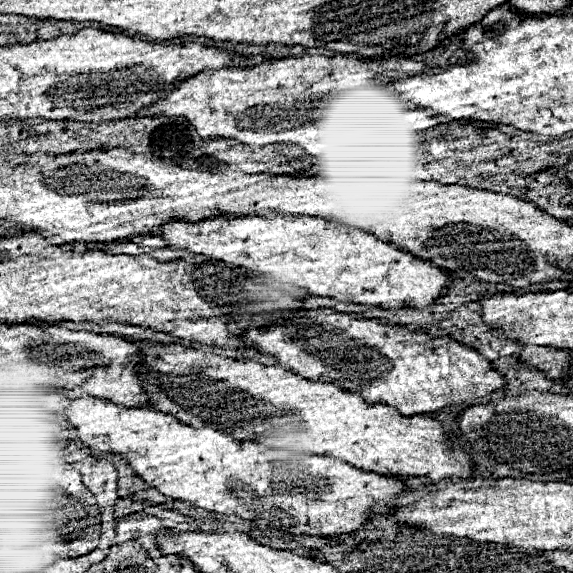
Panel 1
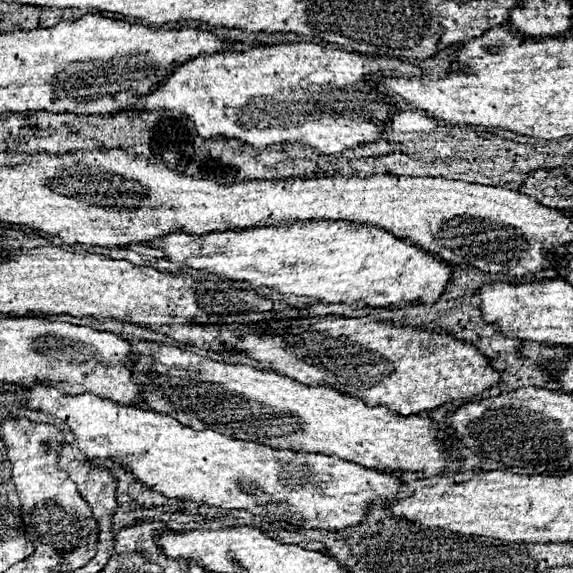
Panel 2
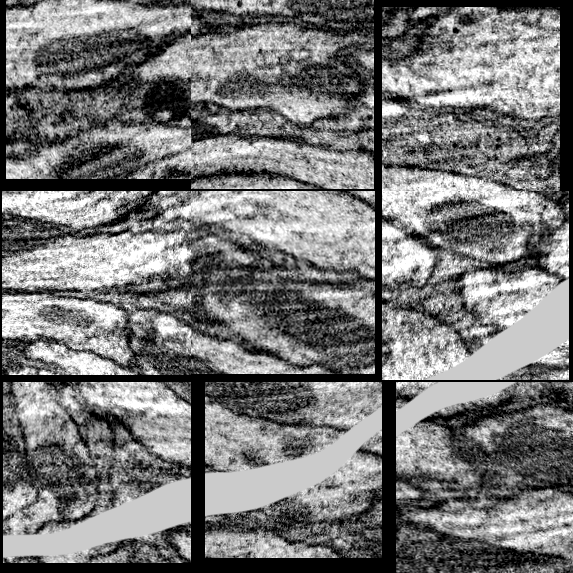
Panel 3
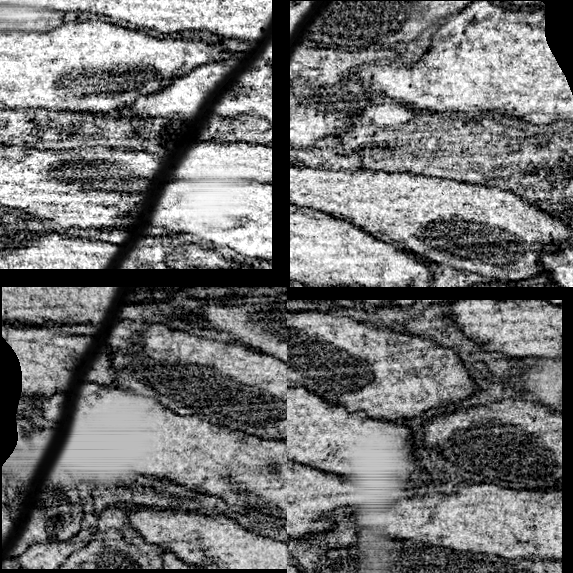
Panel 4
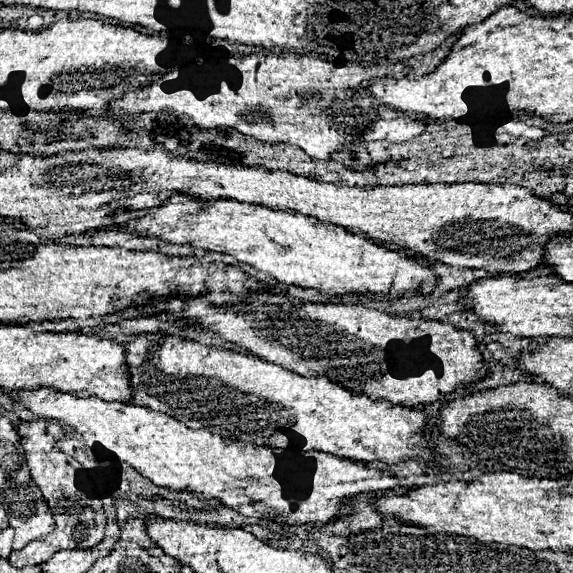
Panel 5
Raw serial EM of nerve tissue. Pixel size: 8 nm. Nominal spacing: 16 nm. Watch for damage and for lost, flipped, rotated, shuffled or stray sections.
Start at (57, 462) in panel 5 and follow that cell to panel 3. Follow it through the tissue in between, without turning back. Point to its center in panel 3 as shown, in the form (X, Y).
(54, 452)

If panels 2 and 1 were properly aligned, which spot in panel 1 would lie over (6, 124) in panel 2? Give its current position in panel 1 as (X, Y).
(5, 129)

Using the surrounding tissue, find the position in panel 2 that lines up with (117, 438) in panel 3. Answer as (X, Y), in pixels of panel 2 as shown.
(118, 485)

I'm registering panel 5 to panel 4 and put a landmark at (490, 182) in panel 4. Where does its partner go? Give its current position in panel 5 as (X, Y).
(506, 180)

